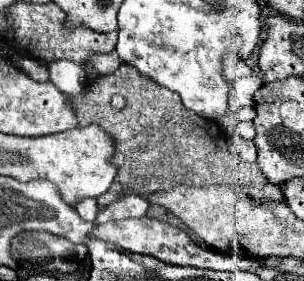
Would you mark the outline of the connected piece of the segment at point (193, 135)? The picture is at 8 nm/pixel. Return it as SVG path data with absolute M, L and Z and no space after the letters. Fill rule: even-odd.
M121 65L115 73L103 75L103 77L97 77L95 81L91 81L85 87L83 95L73 97L73 105L75 105L77 117L79 117L79 127L95 121L95 123L103 125L103 129L107 129L107 133L111 133L115 137L115 141L117 141L115 157L111 161L117 167L115 181L121 183L125 189L131 189L131 191L147 197L155 191L167 191L175 185L201 185L201 187L229 185L235 191L245 193L247 197L257 199L257 201L283 201L281 187L271 185L267 181L267 177L263 177L257 163L247 163L247 161L235 157L227 149L227 141L223 141L223 133L219 131L215 121L203 119L197 113L191 113L189 109L183 107L177 93L171 93L169 89L155 85L155 81L151 81L149 77L143 77L143 83L141 83L141 73L131 65ZM113 95L125 97L123 109L115 109L111 105Z

